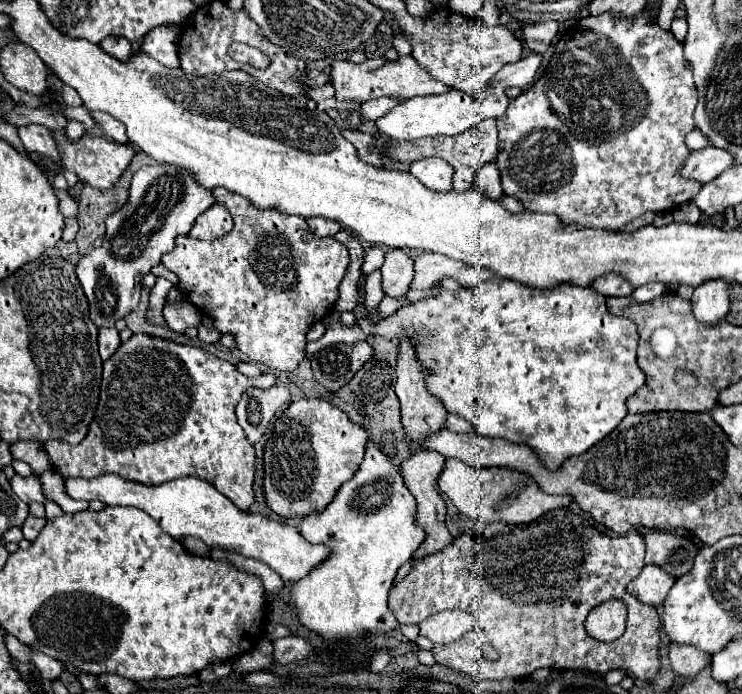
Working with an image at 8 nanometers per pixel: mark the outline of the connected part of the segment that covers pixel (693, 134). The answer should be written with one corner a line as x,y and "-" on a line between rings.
693,128
693,130
687,134
685,144
687,144
689,150
699,150
699,148
705,148
705,146
707,146
707,138
705,138
697,128

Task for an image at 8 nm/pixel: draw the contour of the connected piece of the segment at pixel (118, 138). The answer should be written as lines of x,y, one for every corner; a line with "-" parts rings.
95,112
93,116
95,116
99,128
103,130
103,134
105,134
107,138
111,138
111,140
115,140
115,142
121,142
121,144
127,142
127,134
125,134
125,126
123,126
123,124
119,124
117,120
107,118
107,116
103,116
103,114
97,114
97,112

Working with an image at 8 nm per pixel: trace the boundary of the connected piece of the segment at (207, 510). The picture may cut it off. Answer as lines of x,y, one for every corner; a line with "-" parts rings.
105,474
91,480
67,478
65,486
67,494
75,500
101,500
107,506
135,506
147,512
175,540
181,540
183,536
195,536
213,550
221,548
225,552
261,560
287,582
297,582
307,576
317,564
325,562
331,552
325,544
309,544
295,526
235,508
229,498
219,494
209,482
201,478
187,476
165,482
161,486
143,486
139,482
129,482
117,474

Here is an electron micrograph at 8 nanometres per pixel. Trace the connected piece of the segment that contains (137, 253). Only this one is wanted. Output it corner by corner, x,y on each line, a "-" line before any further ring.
155,164
155,166
143,166
133,174
127,202
119,210
115,210
113,214
109,214
105,218
107,232
105,232
103,246
95,248
87,256
81,256
81,260
77,264
77,278
89,300
91,320
95,320
95,324
99,324
99,328
115,326
115,322
119,318
125,318
133,308
137,308
143,276
147,272
151,272
151,268
155,264
159,264
159,260
165,252
171,252
171,248
175,248
175,238
179,234
189,234
195,218
201,216
203,212
207,212
213,204
217,204
213,190
203,188
193,178
193,174
185,168
179,168
173,164

